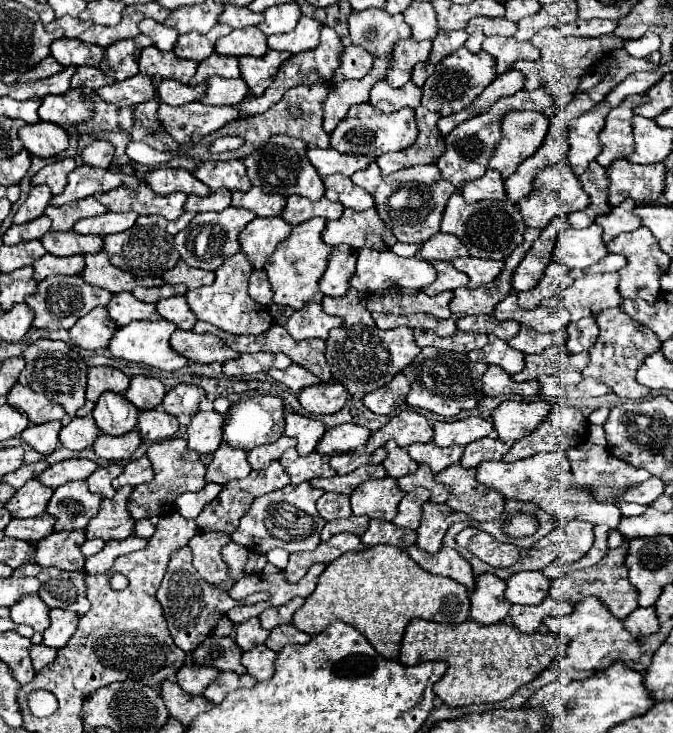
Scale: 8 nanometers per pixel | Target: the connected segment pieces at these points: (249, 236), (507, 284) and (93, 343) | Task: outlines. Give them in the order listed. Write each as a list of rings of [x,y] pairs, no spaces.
[[[255,217],[251,223],[245,225],[239,235],[239,243],[253,269],[263,269],[265,261],[271,257],[275,247],[289,237],[291,229],[293,225],[289,225],[283,217]]]
[[[527,229],[525,241],[511,253],[509,259],[505,259],[503,273],[491,281],[489,285],[481,285],[481,289],[455,289],[453,301],[451,301],[451,313],[457,317],[465,315],[491,315],[495,305],[503,301],[511,293],[511,277],[513,269],[517,269],[519,261],[525,257],[525,253],[531,249],[533,241],[539,237],[539,229]]]
[[[97,307],[97,309],[91,309],[69,329],[69,337],[77,347],[95,351],[95,349],[107,347],[115,331],[117,331],[117,323],[109,317],[107,309]]]

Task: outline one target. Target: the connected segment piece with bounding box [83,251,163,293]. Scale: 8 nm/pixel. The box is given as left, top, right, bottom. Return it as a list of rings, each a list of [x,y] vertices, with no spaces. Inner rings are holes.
[[[105,251],[93,253],[93,255],[85,255],[85,271],[83,271],[83,279],[89,285],[101,287],[101,289],[109,289],[111,293],[121,293],[121,291],[133,291],[135,287],[161,287],[163,279],[157,277],[149,277],[149,279],[137,279],[121,269],[117,269],[115,265],[111,265],[109,257]]]

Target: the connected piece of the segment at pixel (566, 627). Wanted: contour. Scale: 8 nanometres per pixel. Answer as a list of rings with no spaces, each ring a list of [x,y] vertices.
[[[585,597],[575,605],[575,611],[567,617],[547,617],[543,621],[549,631],[563,635],[567,639],[567,655],[565,665],[585,671],[603,671],[613,661],[635,661],[641,657],[639,641],[629,635],[623,621],[613,617],[597,597]]]

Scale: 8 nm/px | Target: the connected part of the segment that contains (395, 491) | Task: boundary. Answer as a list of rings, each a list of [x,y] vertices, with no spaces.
[[[383,477],[373,481],[363,481],[357,491],[351,493],[353,515],[367,515],[371,519],[393,521],[397,505],[403,499],[405,491],[399,489],[397,479]]]

